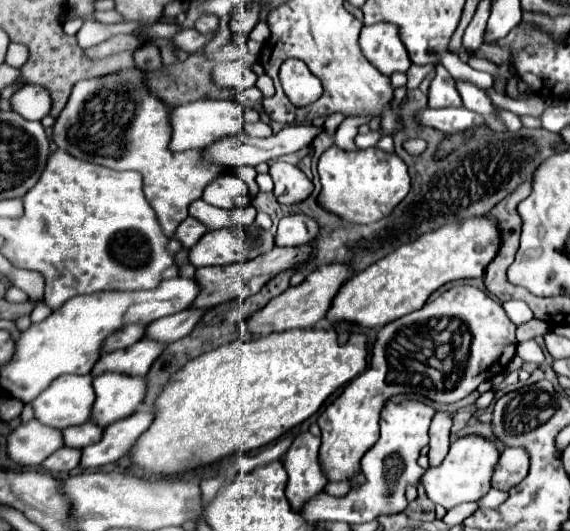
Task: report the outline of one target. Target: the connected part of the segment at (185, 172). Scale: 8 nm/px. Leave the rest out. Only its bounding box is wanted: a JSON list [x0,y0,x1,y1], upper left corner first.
[53,67,227,239]

